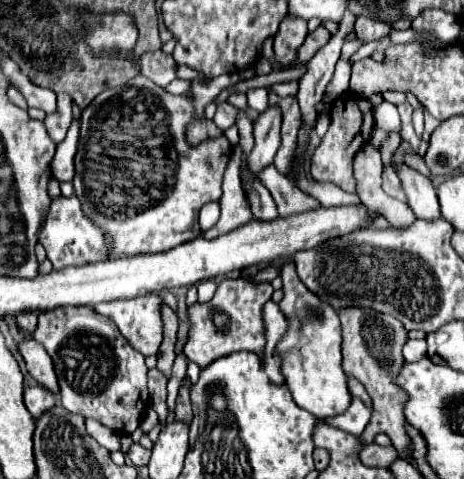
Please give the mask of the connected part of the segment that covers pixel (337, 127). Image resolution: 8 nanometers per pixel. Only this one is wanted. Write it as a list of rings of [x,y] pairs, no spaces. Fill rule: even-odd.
[[[350,90],[338,96],[330,108],[330,128],[328,134],[322,138],[320,146],[310,156],[310,174],[316,182],[332,182],[344,192],[356,194],[356,180],[352,174],[352,164],[356,154],[368,144],[370,134],[374,128],[372,104],[366,98],[352,94]]]

